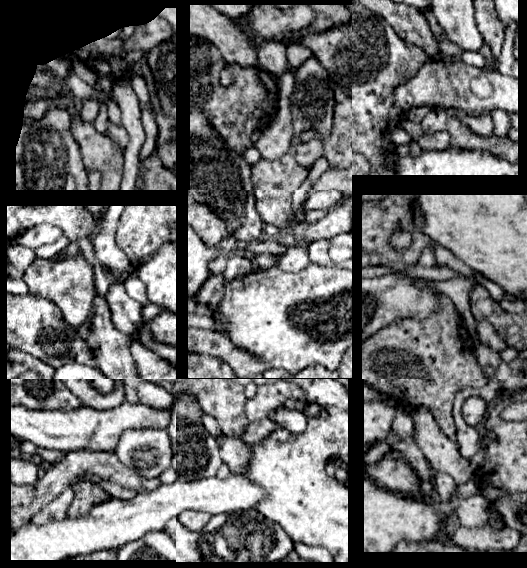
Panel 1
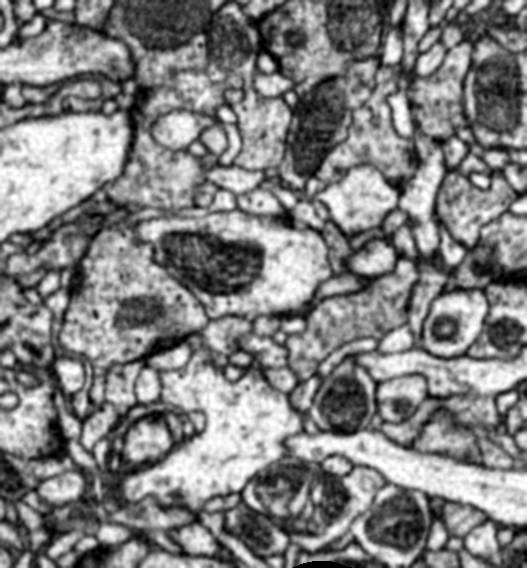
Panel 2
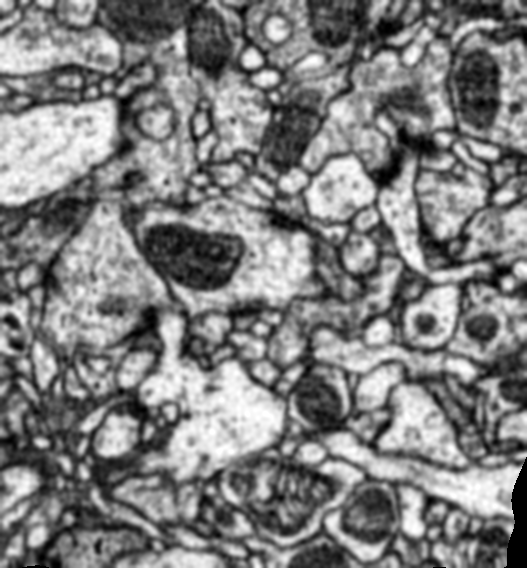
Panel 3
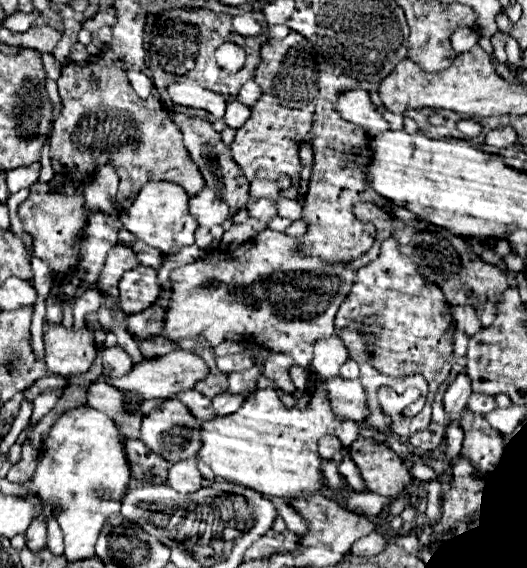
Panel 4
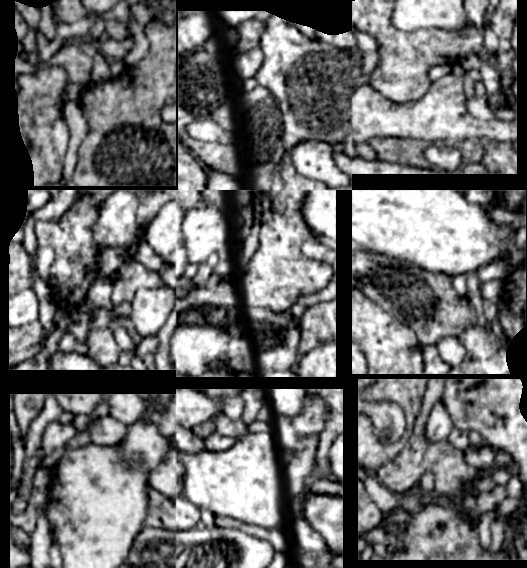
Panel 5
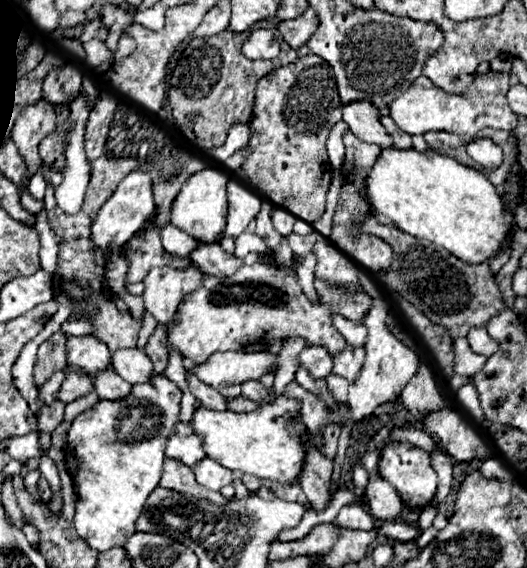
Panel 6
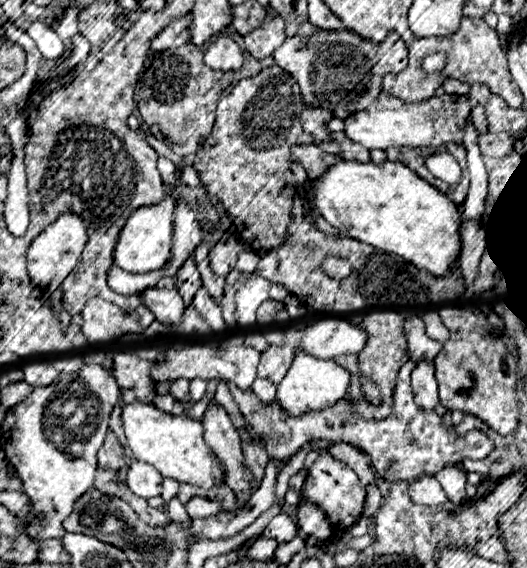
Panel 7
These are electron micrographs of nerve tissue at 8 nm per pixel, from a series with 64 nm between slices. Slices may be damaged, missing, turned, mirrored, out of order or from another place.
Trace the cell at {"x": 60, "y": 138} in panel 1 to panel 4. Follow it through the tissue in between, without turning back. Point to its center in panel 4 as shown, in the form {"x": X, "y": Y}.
{"x": 4, "y": 128}

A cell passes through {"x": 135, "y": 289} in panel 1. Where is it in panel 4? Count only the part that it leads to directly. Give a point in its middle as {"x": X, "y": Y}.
{"x": 155, "y": 258}

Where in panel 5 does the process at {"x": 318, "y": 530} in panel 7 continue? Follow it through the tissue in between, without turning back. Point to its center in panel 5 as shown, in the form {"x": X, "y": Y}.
{"x": 311, "y": 543}

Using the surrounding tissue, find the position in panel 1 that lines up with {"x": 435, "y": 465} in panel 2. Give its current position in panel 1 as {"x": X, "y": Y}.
{"x": 111, "y": 516}

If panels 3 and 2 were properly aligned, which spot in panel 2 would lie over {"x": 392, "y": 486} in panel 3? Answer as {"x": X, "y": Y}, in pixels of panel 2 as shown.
{"x": 418, "y": 492}

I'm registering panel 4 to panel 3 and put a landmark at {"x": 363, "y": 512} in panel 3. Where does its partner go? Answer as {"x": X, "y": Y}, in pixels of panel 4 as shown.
{"x": 129, "y": 540}

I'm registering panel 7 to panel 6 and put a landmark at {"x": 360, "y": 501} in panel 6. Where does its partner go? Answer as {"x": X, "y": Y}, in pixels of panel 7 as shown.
{"x": 290, "y": 514}

